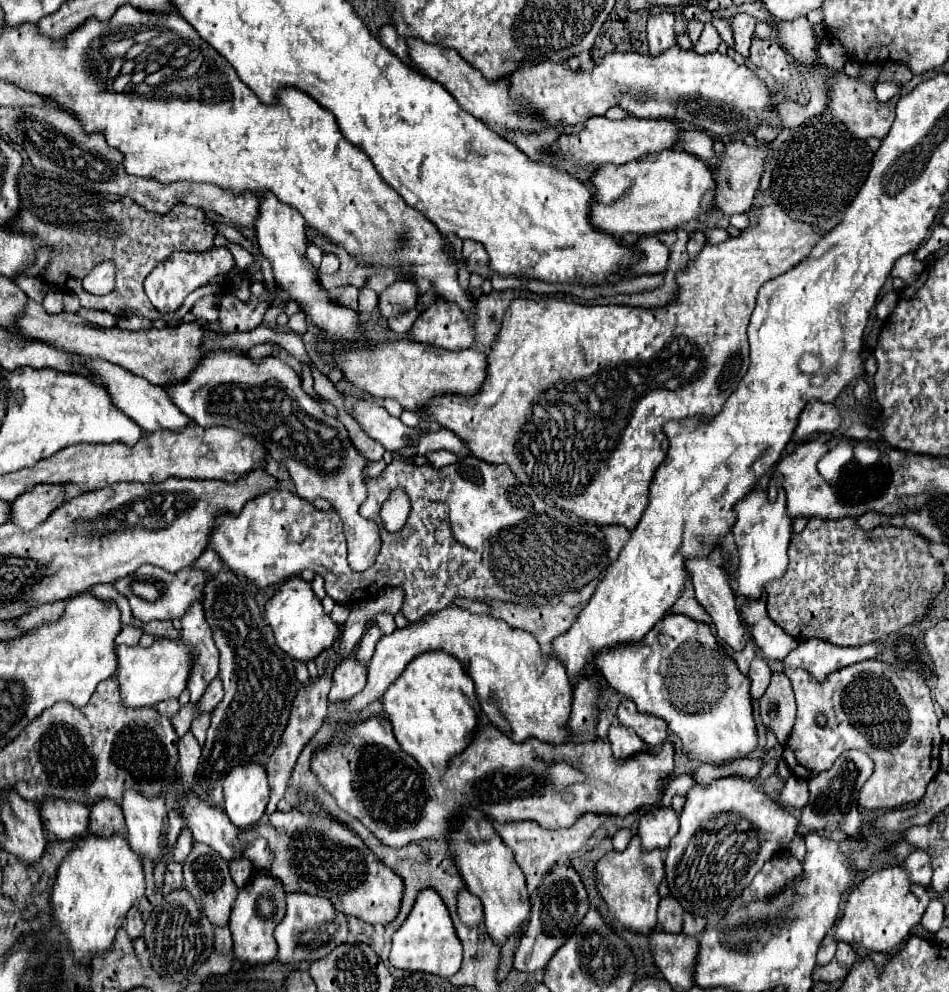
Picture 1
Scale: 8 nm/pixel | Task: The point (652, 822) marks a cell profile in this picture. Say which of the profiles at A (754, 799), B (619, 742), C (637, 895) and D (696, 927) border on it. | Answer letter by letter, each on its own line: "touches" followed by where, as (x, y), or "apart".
A: touches (674, 835)
B: apart
C: touches (647, 850)
D: apart

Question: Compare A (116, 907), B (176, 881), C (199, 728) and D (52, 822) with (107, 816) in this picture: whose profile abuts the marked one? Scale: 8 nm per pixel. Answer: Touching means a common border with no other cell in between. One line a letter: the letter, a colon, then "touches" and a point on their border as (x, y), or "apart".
A: touches (107, 834)
B: apart
C: apart
D: touches (88, 819)

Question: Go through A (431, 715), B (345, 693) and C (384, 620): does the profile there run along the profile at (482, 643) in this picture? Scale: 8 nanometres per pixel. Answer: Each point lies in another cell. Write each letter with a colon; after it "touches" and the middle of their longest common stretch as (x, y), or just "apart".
A: touches (424, 654)
B: touches (363, 688)
C: touches (391, 632)

